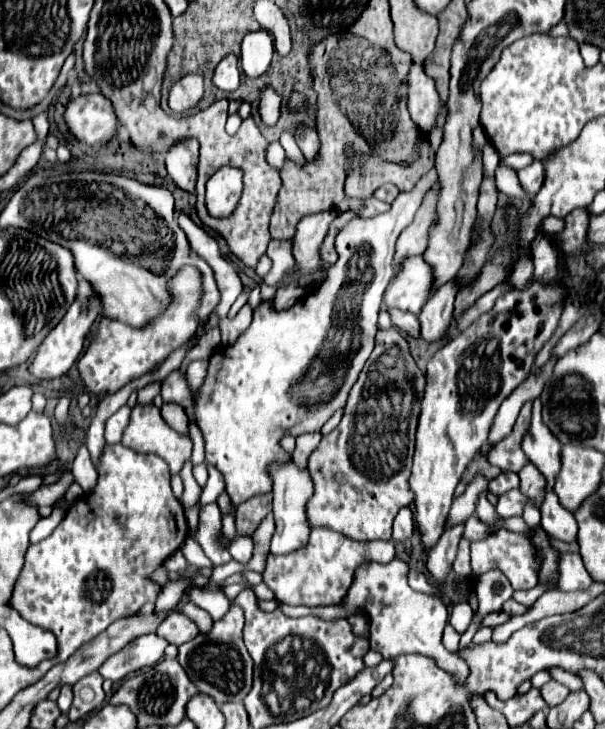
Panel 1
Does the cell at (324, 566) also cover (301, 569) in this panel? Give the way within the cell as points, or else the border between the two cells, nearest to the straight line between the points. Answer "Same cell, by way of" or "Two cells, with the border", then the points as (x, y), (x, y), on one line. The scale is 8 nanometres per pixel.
Same cell, by way of (309, 560)

